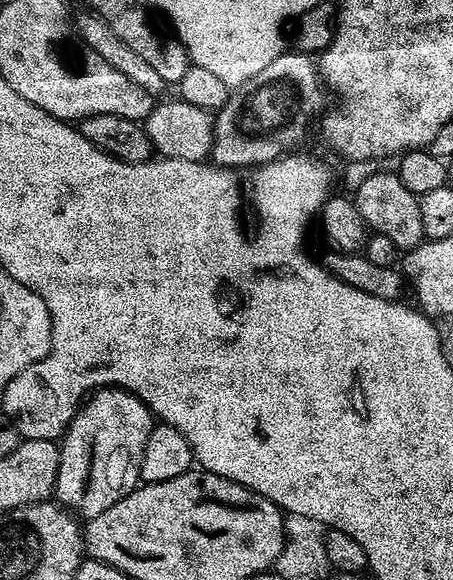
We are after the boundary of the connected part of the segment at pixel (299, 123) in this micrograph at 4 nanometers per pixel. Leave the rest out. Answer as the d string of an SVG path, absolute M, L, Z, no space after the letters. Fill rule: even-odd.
M285 50L283 55L274 57L274 61L270 61L262 73L250 77L250 81L235 88L229 94L226 105L215 112L211 162L218 167L251 169L295 152L299 148L296 146L307 137L308 130L311 127L313 130L314 124L321 118L325 110L324 95L326 88L320 78L317 60L311 55L305 55L303 51Z

